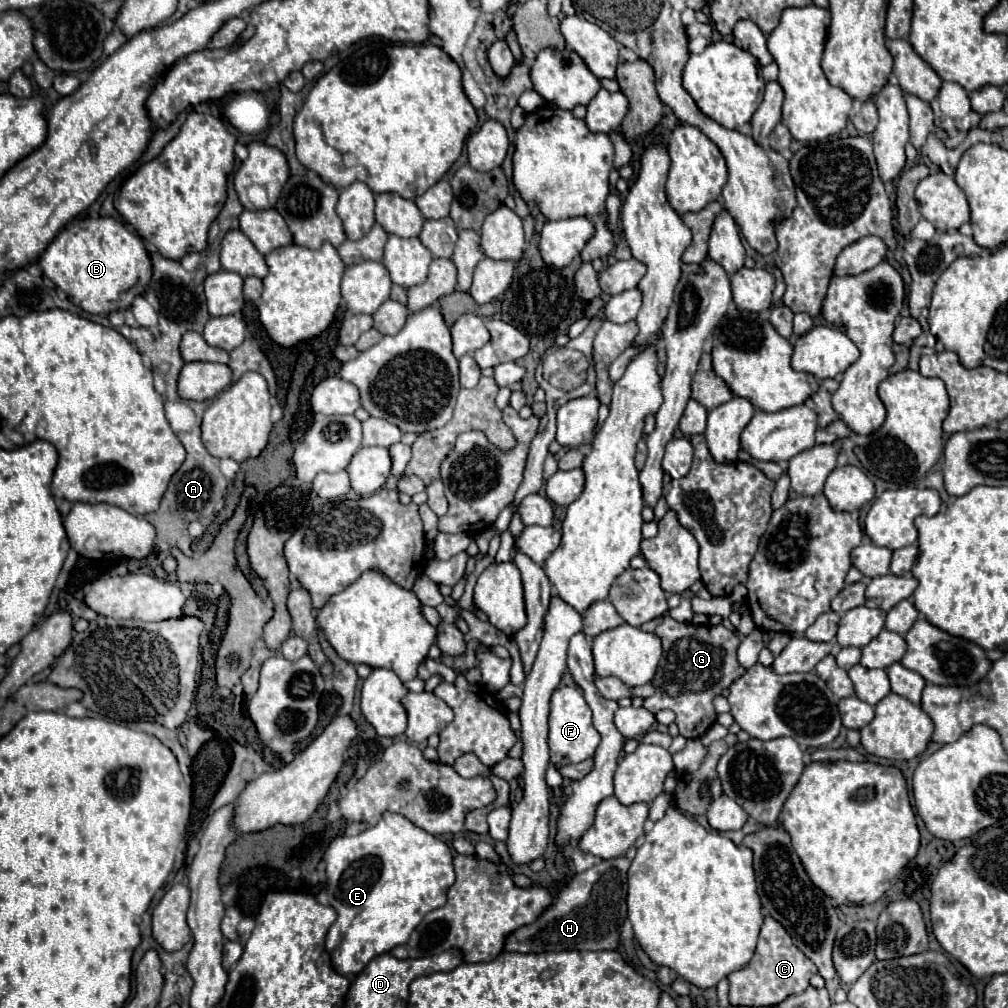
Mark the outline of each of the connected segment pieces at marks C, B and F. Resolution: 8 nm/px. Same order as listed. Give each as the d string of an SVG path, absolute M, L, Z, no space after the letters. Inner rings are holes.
M766 917L760 929L760 939L750 963L734 973L728 975L730 981L730 1003L732 1005L748 1005L748 1007L770 1007L778 1005L792 993L802 993L810 983L810 975L816 973L816 967L796 945L792 943L790 935L778 921ZM772 949L772 951L770 951Z
M82 217L82 219L70 221L48 245L48 249L40 255L38 263L44 275L50 281L54 281L62 291L66 291L75 305L80 305L80 308L88 313L102 313L102 315L108 315L114 309L128 309L134 297L144 293L148 281L152 279L150 255L146 253L142 239L136 233L128 231L124 223L112 217L98 217L98 219Z
M558 687L550 699L550 761L554 765L570 765L580 763L588 757L594 757L594 751L600 743L600 733L592 725L592 711L584 701L580 689L574 687Z

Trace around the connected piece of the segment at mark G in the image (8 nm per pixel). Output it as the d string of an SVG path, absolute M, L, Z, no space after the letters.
M664 617L654 633L660 637L664 653L652 679L654 695L644 699L644 707L650 713L660 709L674 711L674 723L678 725L680 735L686 739L698 739L716 721L716 711L712 705L714 697L718 697L740 675L746 673L746 669L736 659L740 639L724 625L680 623L670 617Z

